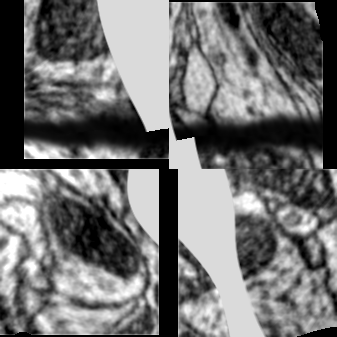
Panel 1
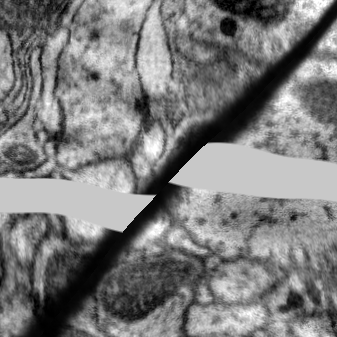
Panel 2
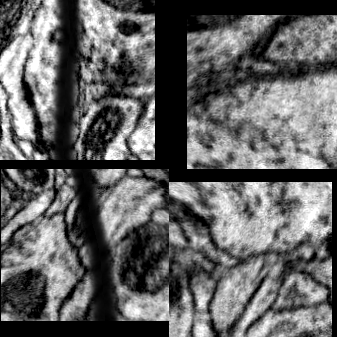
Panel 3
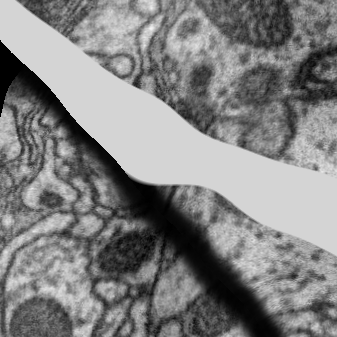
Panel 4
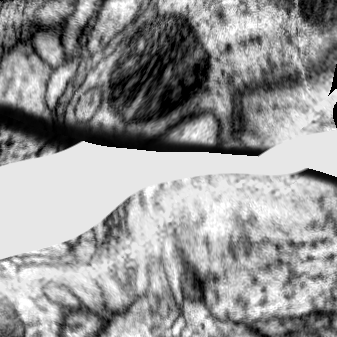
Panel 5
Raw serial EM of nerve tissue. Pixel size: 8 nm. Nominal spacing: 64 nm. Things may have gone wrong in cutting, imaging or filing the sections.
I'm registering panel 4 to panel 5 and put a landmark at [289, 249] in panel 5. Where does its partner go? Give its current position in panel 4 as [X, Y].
[284, 259]

